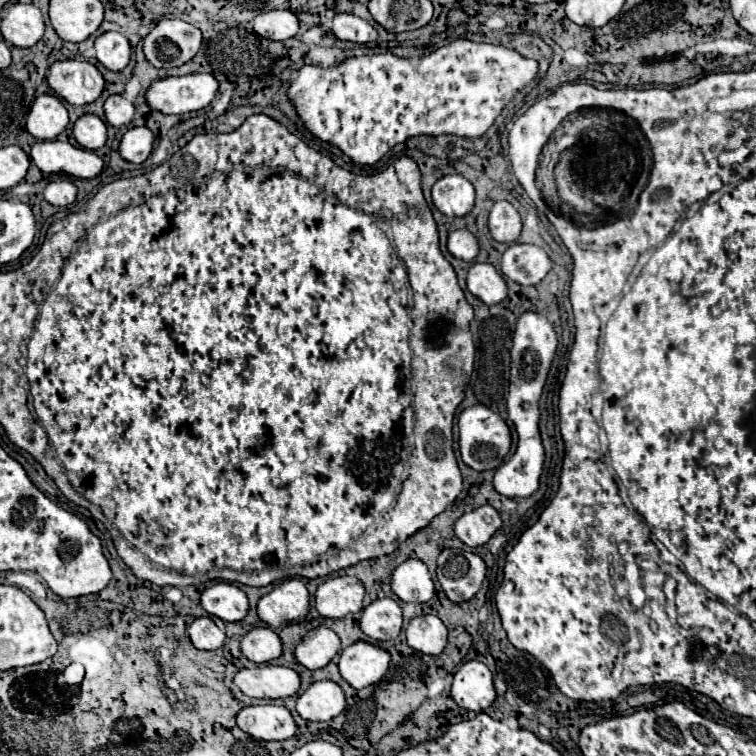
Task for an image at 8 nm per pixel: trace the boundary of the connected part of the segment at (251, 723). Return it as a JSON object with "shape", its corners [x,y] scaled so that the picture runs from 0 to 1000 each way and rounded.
{"shape":[[[333,933],[312,946],[312,959],[344,980],[376,980],[392,970],[392,956],[378,935]]]}

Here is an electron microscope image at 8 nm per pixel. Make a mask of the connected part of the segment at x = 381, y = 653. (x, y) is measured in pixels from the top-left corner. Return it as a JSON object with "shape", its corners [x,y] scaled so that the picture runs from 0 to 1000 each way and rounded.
{"shape":[[[474,848],[452,861],[447,882],[450,893],[468,911],[481,911],[505,898],[505,893],[513,885],[513,877],[516,877],[513,861],[495,856],[484,848]]]}

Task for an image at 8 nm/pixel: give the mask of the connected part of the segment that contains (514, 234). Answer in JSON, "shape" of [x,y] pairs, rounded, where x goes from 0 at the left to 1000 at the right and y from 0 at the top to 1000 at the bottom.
{"shape":[[[656,266],[646,287],[646,303],[656,319],[680,321],[690,306],[690,292],[680,271],[672,266]]]}

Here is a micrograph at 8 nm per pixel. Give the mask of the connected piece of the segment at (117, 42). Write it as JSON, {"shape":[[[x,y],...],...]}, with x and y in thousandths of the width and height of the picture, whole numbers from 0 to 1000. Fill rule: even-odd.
{"shape":[[[143,41],[132,46],[124,57],[127,78],[146,94],[161,94],[172,81],[172,54],[153,41]]]}

